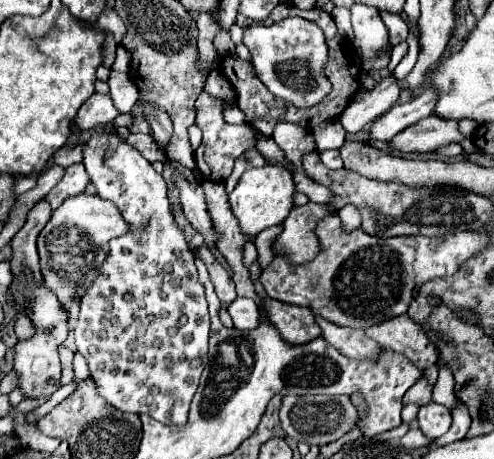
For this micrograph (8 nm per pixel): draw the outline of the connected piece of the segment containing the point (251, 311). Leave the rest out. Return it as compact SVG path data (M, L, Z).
M237 297L229 307L227 307L233 325L237 329L253 329L259 323L259 311L257 311L257 303L249 297Z

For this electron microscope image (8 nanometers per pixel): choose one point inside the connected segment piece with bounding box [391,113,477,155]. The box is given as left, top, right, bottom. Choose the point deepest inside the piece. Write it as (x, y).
(433, 132)

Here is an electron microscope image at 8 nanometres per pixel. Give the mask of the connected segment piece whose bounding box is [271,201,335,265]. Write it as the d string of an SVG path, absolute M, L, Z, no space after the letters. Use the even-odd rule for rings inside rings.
M313 201L293 209L283 221L283 231L275 237L271 245L273 253L289 257L289 261L293 261L295 265L313 261L313 257L321 253L321 243L317 241L317 233L313 233L313 229L317 227L317 221L333 213L335 211L331 209L331 205Z

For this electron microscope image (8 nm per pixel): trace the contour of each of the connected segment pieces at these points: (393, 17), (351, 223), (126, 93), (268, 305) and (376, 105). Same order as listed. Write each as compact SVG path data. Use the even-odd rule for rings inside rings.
M380 11L383 15L383 21L389 25L389 39L392 46L395 46L407 39L407 23L399 14L389 13L388 11Z
M347 203L337 215L341 217L341 223L343 223L343 229L345 231L353 231L353 229L361 227L361 215L357 213L357 207L355 205L349 205Z
M111 71L109 79L107 79L107 85L109 85L109 95L111 95L115 107L121 109L121 113L129 113L133 109L137 97L139 97L137 87L129 79L129 75Z
M263 297L261 311L281 331L281 337L287 343L299 345L321 335L321 329L315 323L315 315L307 307L289 305L283 301L275 301L271 297Z
M395 75L383 77L371 91L367 91L361 99L347 105L347 109L339 115L347 133L357 133L383 113L387 113L401 95L401 85Z

